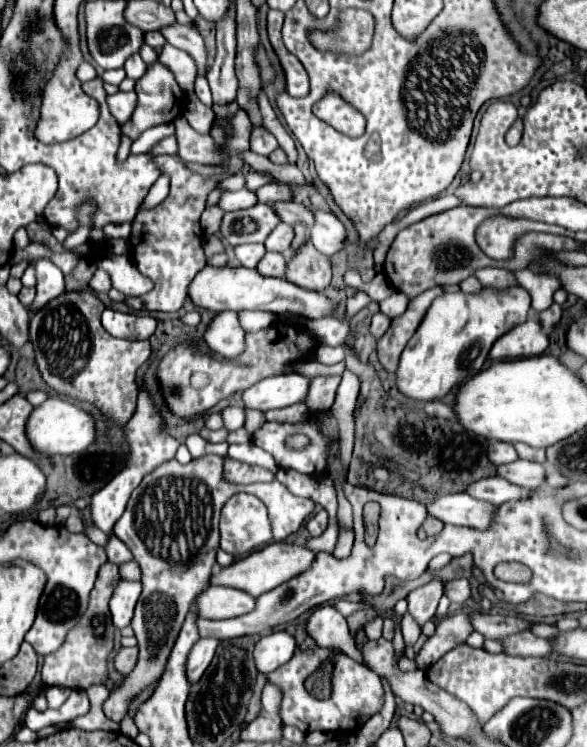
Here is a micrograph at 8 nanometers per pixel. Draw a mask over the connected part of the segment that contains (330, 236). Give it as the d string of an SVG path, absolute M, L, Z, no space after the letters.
M312 209L312 213L316 217L316 225L310 229L312 245L324 255L334 255L342 251L346 243L344 223L332 213L324 213L318 209Z

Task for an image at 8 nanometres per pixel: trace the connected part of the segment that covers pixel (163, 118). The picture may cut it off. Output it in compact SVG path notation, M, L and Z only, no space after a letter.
M154 63L148 67L146 75L142 79L136 81L134 87L136 95L138 95L138 105L130 117L128 123L122 125L122 133L126 133L130 139L136 139L142 131L160 125L160 123L170 123L174 121L180 113L182 113L182 105L184 105L184 91L180 89L180 85L176 83L176 79L172 77L172 71L166 69L160 63Z

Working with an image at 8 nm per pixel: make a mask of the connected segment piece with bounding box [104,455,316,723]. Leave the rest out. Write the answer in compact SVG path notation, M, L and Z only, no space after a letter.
M218 455L192 459L188 465L172 459L142 479L142 483L134 489L124 515L114 525L114 533L128 545L134 559L138 561L144 585L130 623L140 647L138 665L126 677L124 685L114 689L104 703L106 717L116 723L120 723L126 715L130 699L150 683L156 683L164 673L180 627L194 599L206 589L210 581L218 551L218 519L224 503L242 491L260 497L260 501L264 501L268 507L278 541L284 541L288 535L296 533L304 519L314 513L316 503L312 499L292 495L286 485L276 479L270 483L236 485L224 481L222 473L222 457Z

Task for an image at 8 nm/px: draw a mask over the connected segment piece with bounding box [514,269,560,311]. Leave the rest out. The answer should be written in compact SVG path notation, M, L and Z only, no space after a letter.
M530 269L514 271L514 277L532 295L532 309L534 311L544 311L544 309L548 309L554 303L552 295L560 287L560 281L556 277L538 275L538 273L532 273Z

